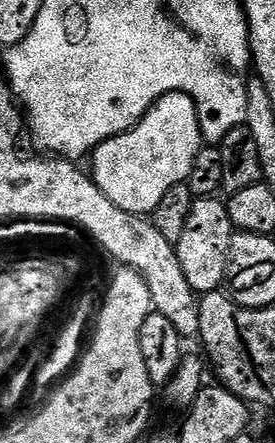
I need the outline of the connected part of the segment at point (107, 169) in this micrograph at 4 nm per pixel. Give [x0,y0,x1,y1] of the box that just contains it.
[89,93,204,217]

